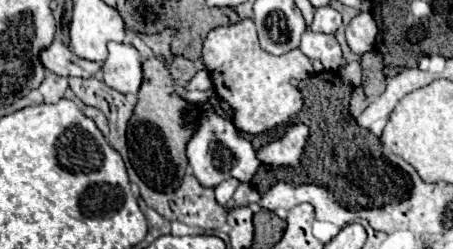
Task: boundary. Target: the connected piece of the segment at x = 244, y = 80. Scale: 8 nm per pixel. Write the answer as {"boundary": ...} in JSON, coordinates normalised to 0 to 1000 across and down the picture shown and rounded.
{"boundary":[[[554,72],[466,120],[448,169],[448,257],[466,297],[479,386],[510,426],[519,514],[541,538],[585,538],[611,506],[638,506],[669,426],[669,386],[642,337],[642,313],[695,297],[687,241],[660,193],[620,225],[576,201]]]}

